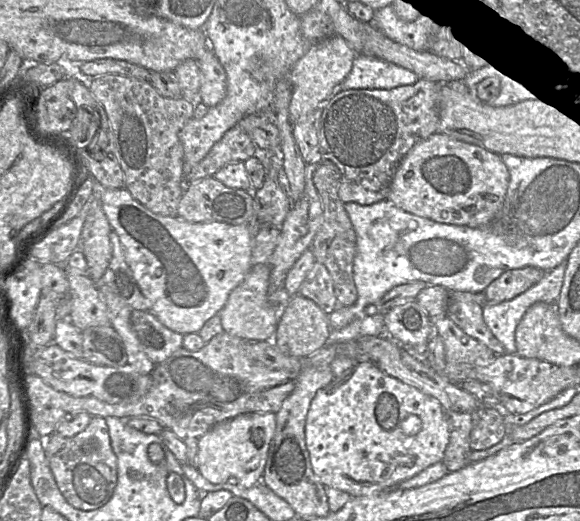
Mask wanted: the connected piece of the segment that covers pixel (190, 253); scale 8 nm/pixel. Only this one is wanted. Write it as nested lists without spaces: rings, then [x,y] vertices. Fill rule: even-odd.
[[[94,179],[93,197],[98,199],[102,209],[107,216],[112,230],[116,232],[124,247],[126,261],[133,273],[133,276],[142,292],[150,301],[150,312],[168,329],[181,335],[198,333],[203,325],[212,317],[217,315],[227,302],[228,296],[247,276],[252,269],[252,240],[247,224],[231,225],[223,222],[188,222],[178,216],[169,217],[152,212],[139,201],[135,200],[126,187],[121,189],[112,189],[103,186]]]

